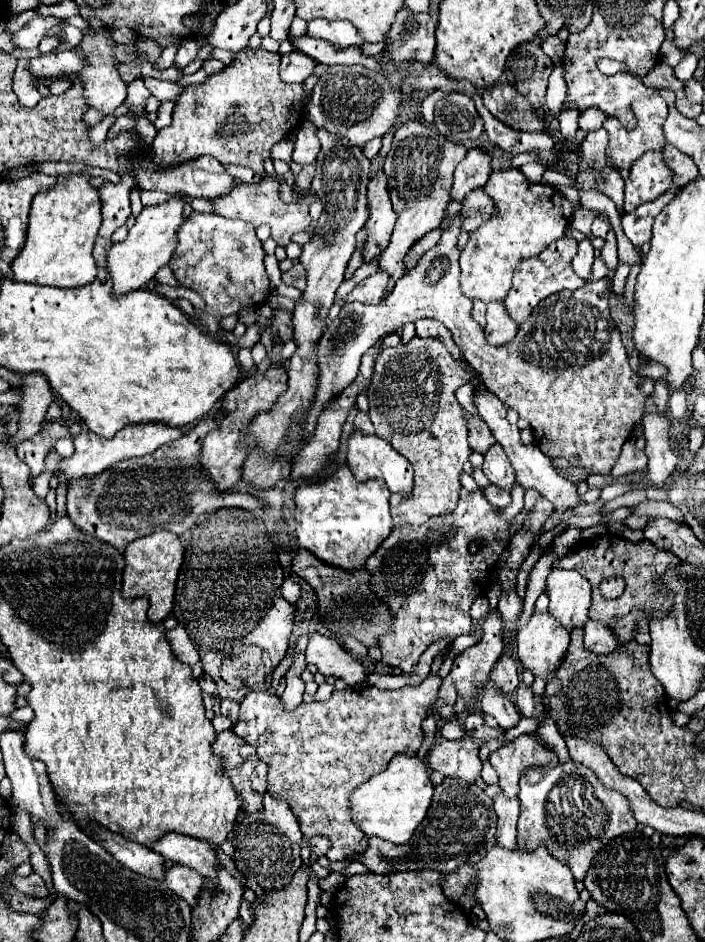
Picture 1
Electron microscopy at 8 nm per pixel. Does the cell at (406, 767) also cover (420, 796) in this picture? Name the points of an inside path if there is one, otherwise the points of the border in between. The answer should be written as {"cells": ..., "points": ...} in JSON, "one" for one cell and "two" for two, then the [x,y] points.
{"cells":"one","points":[[409,784]]}

